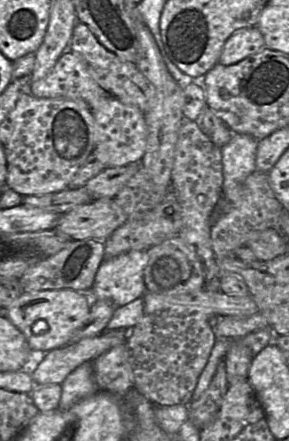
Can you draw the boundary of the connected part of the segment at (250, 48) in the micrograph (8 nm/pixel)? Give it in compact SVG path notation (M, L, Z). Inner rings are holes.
M257 26L233 33L225 42L218 63L228 66L260 51L265 47L263 35Z

